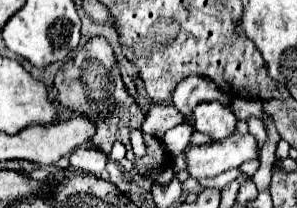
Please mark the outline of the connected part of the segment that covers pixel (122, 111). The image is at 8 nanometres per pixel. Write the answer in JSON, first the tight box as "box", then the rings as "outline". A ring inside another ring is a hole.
{"box":[55,36,171,174],"outline":[[[101,36],[91,38],[85,44],[85,48],[81,48],[57,72],[57,76],[55,76],[55,90],[57,90],[55,100],[61,106],[67,106],[67,108],[71,108],[75,112],[81,112],[83,116],[95,120],[97,134],[95,134],[95,138],[91,138],[91,142],[97,150],[109,152],[107,148],[111,148],[115,140],[121,140],[127,146],[127,160],[133,162],[133,166],[139,170],[139,174],[143,174],[151,168],[169,166],[171,158],[165,152],[161,138],[155,138],[155,136],[149,136],[149,134],[145,136],[145,142],[151,148],[151,160],[135,160],[133,150],[131,150],[131,142],[129,142],[129,130],[131,128],[141,128],[143,118],[145,118],[145,110],[127,94],[127,88],[125,88],[119,72],[111,72],[115,68],[115,64],[117,64],[117,60],[115,60],[115,54],[113,54],[113,48],[109,46],[109,42]],[[111,74],[119,76],[119,80],[111,78]]]}

